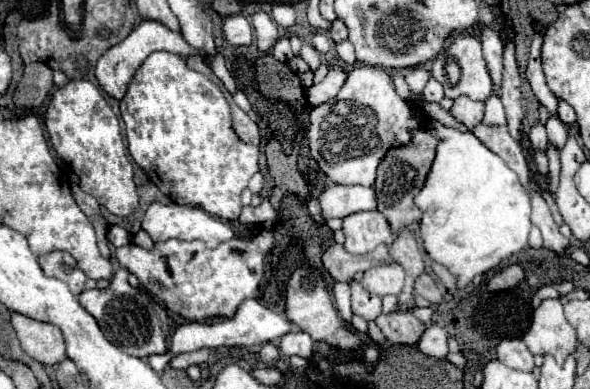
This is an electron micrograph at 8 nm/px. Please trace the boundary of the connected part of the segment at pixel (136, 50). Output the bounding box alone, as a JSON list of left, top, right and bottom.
[95,19,207,99]

